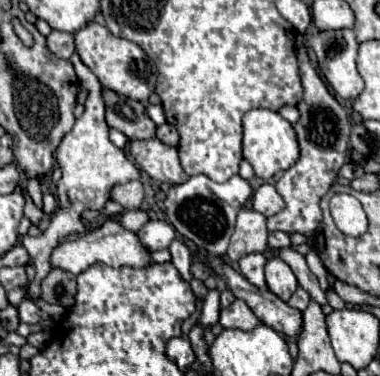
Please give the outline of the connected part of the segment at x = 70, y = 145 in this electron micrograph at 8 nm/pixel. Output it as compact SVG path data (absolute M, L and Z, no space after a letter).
M72 54L70 62L76 68L80 85L89 91L86 104L84 104L84 114L76 120L74 128L64 134L60 146L56 148L56 162L62 170L62 178L56 184L56 198L58 198L58 208L50 214L50 222L44 234L22 240L24 248L30 254L30 262L26 264L26 274L30 284L28 284L28 296L30 298L40 298L42 278L52 270L50 266L50 254L58 246L62 238L68 238L72 234L82 234L80 230L80 214L86 208L98 210L104 206L104 202L110 198L110 190L116 184L126 184L131 180L136 180L140 174L134 168L134 164L126 158L126 154L110 142L108 136L108 124L104 120L104 102L102 102L102 86L98 78L80 62L78 54Z

